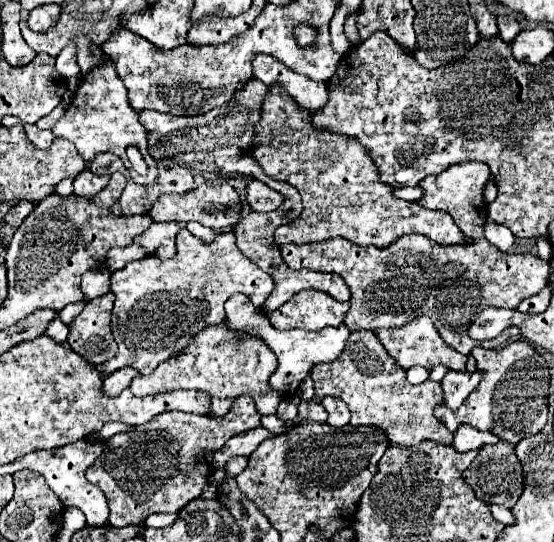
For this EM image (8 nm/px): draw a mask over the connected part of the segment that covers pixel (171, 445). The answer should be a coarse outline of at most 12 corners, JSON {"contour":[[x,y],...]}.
{"contour":[[252,397],[224,417],[160,413],[112,437],[86,471],[110,525],[200,497],[214,453],[260,427]]}

